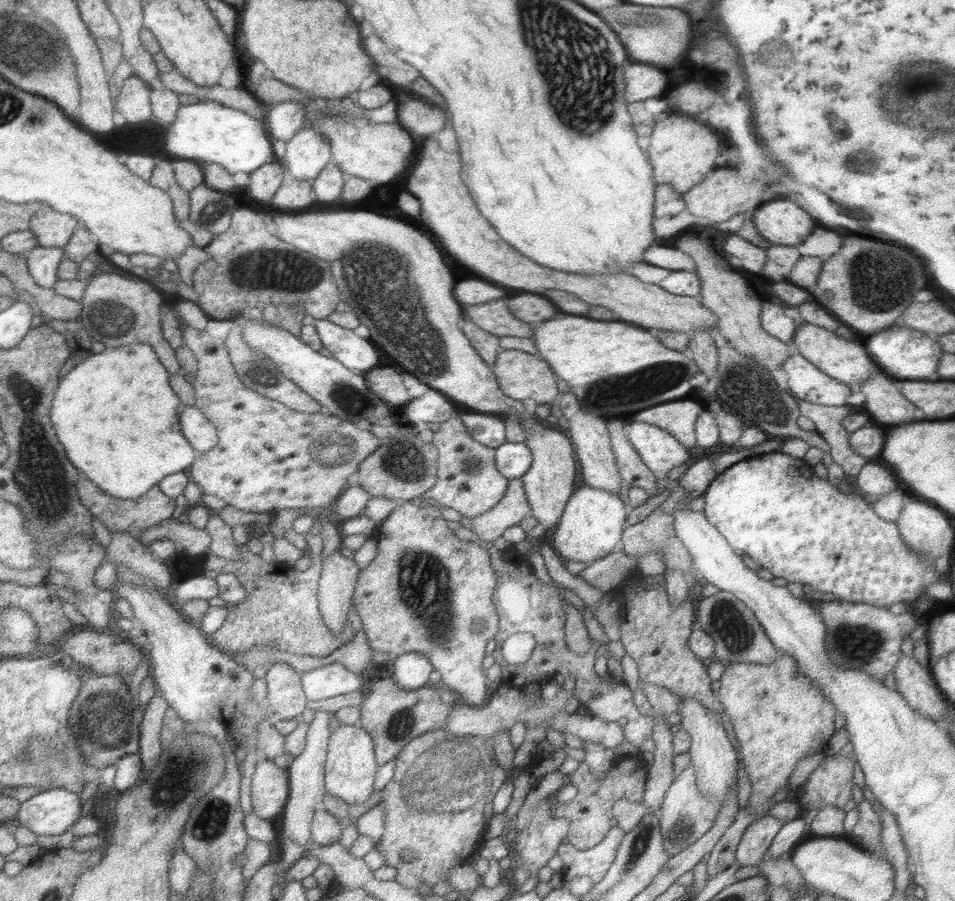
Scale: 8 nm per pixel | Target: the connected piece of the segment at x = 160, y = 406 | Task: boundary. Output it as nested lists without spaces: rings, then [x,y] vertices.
[[[133,344],[133,346],[117,346],[117,348],[105,348],[101,354],[91,354],[87,360],[79,362],[75,368],[71,368],[61,380],[59,380],[59,386],[55,390],[55,398],[53,398],[53,406],[51,406],[51,426],[53,426],[53,432],[57,436],[57,442],[65,448],[65,454],[67,454],[67,460],[79,470],[85,474],[87,480],[91,480],[95,486],[99,486],[99,490],[103,490],[107,496],[113,496],[113,498],[121,498],[121,500],[137,500],[141,498],[143,494],[147,494],[155,484],[159,484],[163,478],[167,478],[169,474],[175,474],[175,472],[187,472],[187,468],[191,468],[193,460],[197,458],[197,450],[191,448],[187,444],[187,440],[183,438],[183,432],[179,428],[179,412],[177,408],[183,406],[181,400],[177,398],[177,394],[173,392],[173,388],[169,386],[169,374],[167,370],[157,362],[157,356],[155,356],[155,350],[151,346],[145,346],[145,344]]]

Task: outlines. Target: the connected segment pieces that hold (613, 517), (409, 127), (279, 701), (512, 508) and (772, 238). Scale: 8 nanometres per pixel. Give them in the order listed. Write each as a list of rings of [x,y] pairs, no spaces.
[[[583,486],[571,494],[555,532],[551,532],[547,540],[553,546],[553,550],[563,558],[563,562],[569,560],[585,562],[585,566],[589,566],[621,546],[621,536],[627,526],[627,516],[629,516],[629,508],[619,500],[617,494]]]
[[[407,100],[397,106],[397,122],[419,142],[431,138],[445,126],[445,112],[437,106],[427,106],[419,100]]]
[[[273,664],[263,678],[267,684],[267,700],[275,712],[281,714],[281,718],[299,718],[301,712],[309,706],[301,686],[301,674],[295,672],[289,664]]]
[[[509,480],[505,496],[489,512],[473,518],[473,534],[485,542],[495,542],[511,526],[519,526],[531,514],[531,504],[523,488],[523,480]]]
[[[785,200],[765,202],[753,216],[753,224],[761,234],[761,238],[769,240],[771,244],[795,248],[815,228],[815,222],[809,214],[805,214],[793,202]]]

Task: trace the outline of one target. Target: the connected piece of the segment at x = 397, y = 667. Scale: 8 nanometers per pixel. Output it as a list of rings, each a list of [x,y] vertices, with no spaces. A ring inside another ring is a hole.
[[[407,652],[393,660],[393,680],[407,690],[417,690],[429,686],[429,674],[433,672],[433,664],[425,654]]]

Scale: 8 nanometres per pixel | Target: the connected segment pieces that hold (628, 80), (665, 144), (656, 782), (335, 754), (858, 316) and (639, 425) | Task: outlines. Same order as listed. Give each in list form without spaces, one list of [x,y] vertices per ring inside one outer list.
[[[631,64],[625,68],[625,100],[641,102],[645,98],[659,98],[667,88],[667,76],[661,68],[651,64]]]
[[[669,116],[661,122],[655,122],[649,138],[651,142],[647,156],[653,166],[655,184],[671,184],[677,194],[685,194],[715,170],[713,160],[721,150],[719,142],[709,128],[697,124],[691,116]]]
[[[639,682],[637,686],[649,700],[649,704],[653,706],[653,712],[659,714],[659,718],[655,718],[655,726],[653,726],[653,742],[655,742],[655,750],[653,750],[653,762],[651,766],[647,768],[647,782],[645,782],[645,790],[643,790],[643,808],[649,812],[649,814],[657,814],[661,812],[661,802],[663,802],[663,796],[667,792],[667,788],[671,786],[671,782],[675,782],[675,772],[673,772],[673,758],[675,758],[675,752],[673,752],[673,734],[669,732],[669,726],[665,722],[665,714],[675,714],[679,712],[679,696],[673,694],[669,688],[665,686],[653,686],[653,684],[645,684],[645,682]]]
[[[341,724],[329,738],[327,748],[327,760],[325,760],[325,792],[327,796],[335,796],[343,800],[347,806],[361,806],[369,800],[373,790],[375,774],[379,772],[379,762],[375,760],[375,748],[373,740],[367,734],[367,730],[359,726],[345,726]]]
[[[847,236],[837,254],[823,262],[811,296],[819,306],[837,316],[841,324],[865,334],[875,334],[879,328],[889,328],[893,324],[913,300],[915,290],[923,286],[923,280],[923,264],[907,250],[877,240]]]
[[[631,420],[627,426],[627,442],[661,484],[667,480],[669,470],[691,464],[687,456],[689,450],[679,446],[679,442],[665,430],[659,430],[647,422]]]

